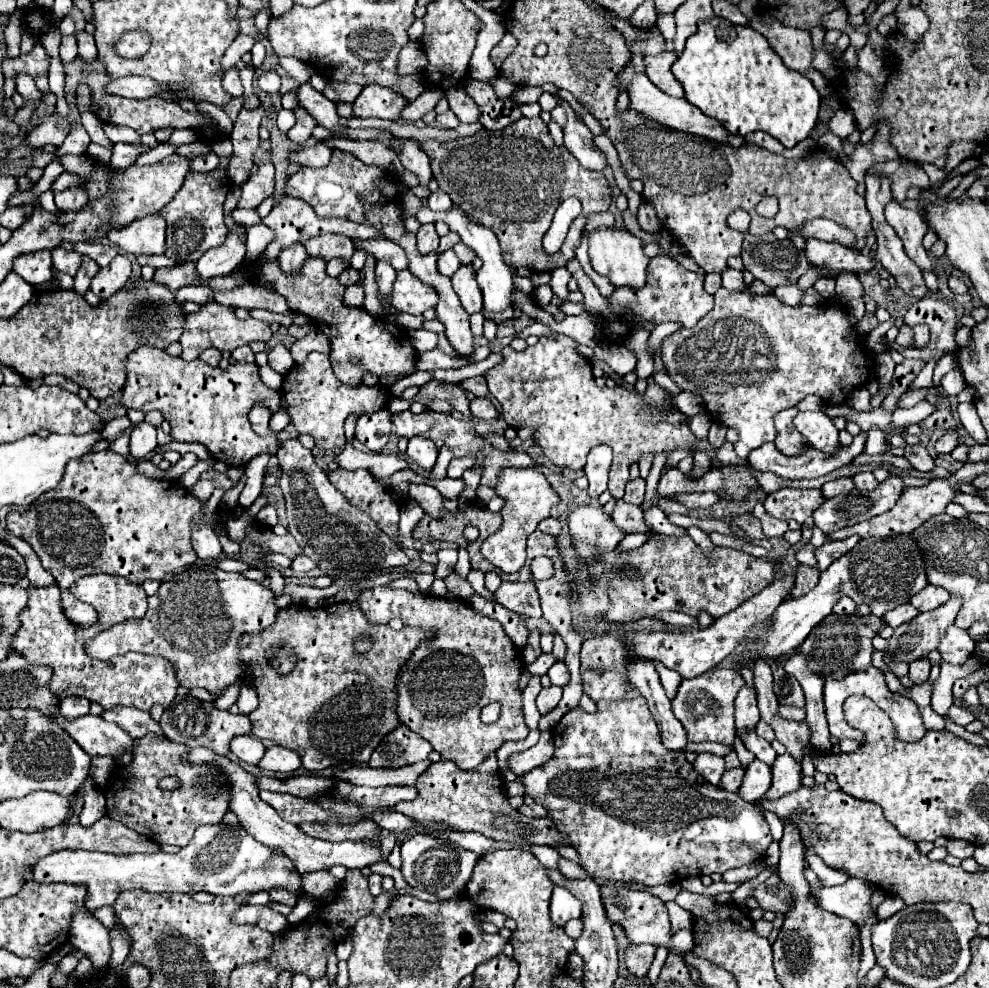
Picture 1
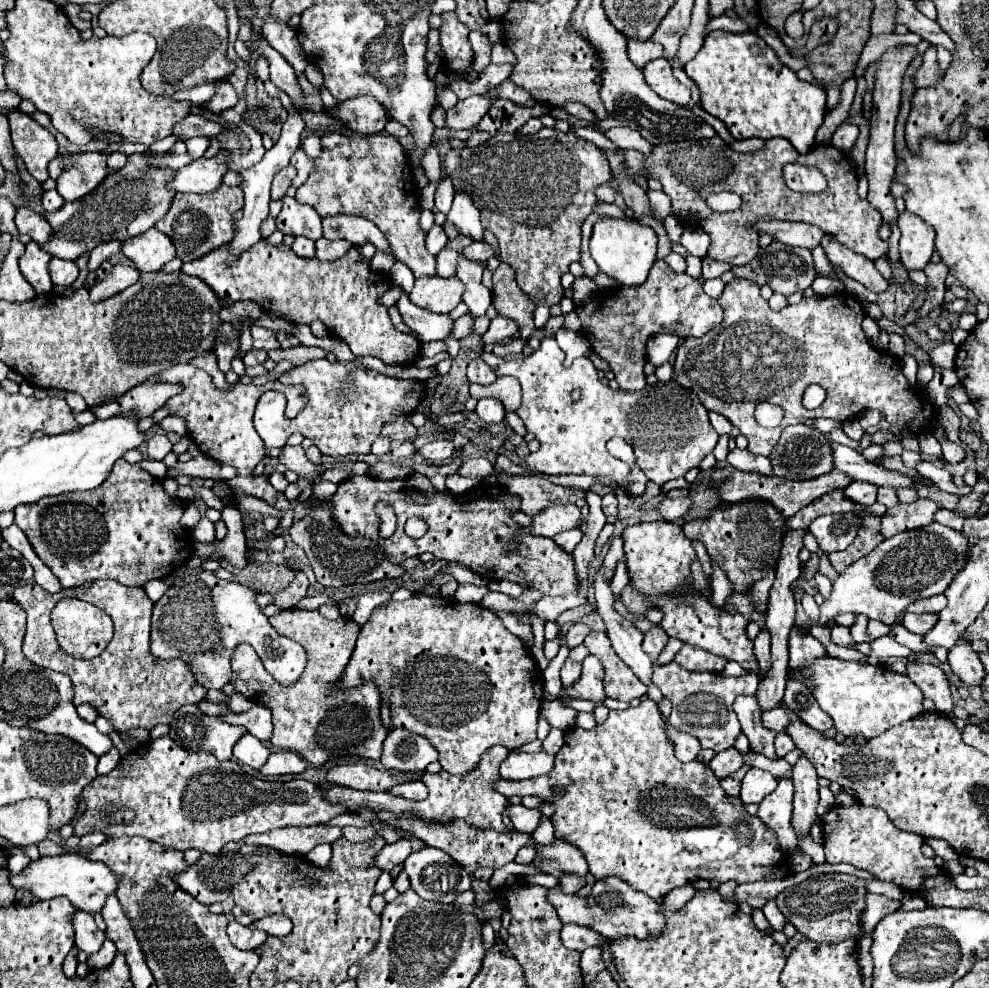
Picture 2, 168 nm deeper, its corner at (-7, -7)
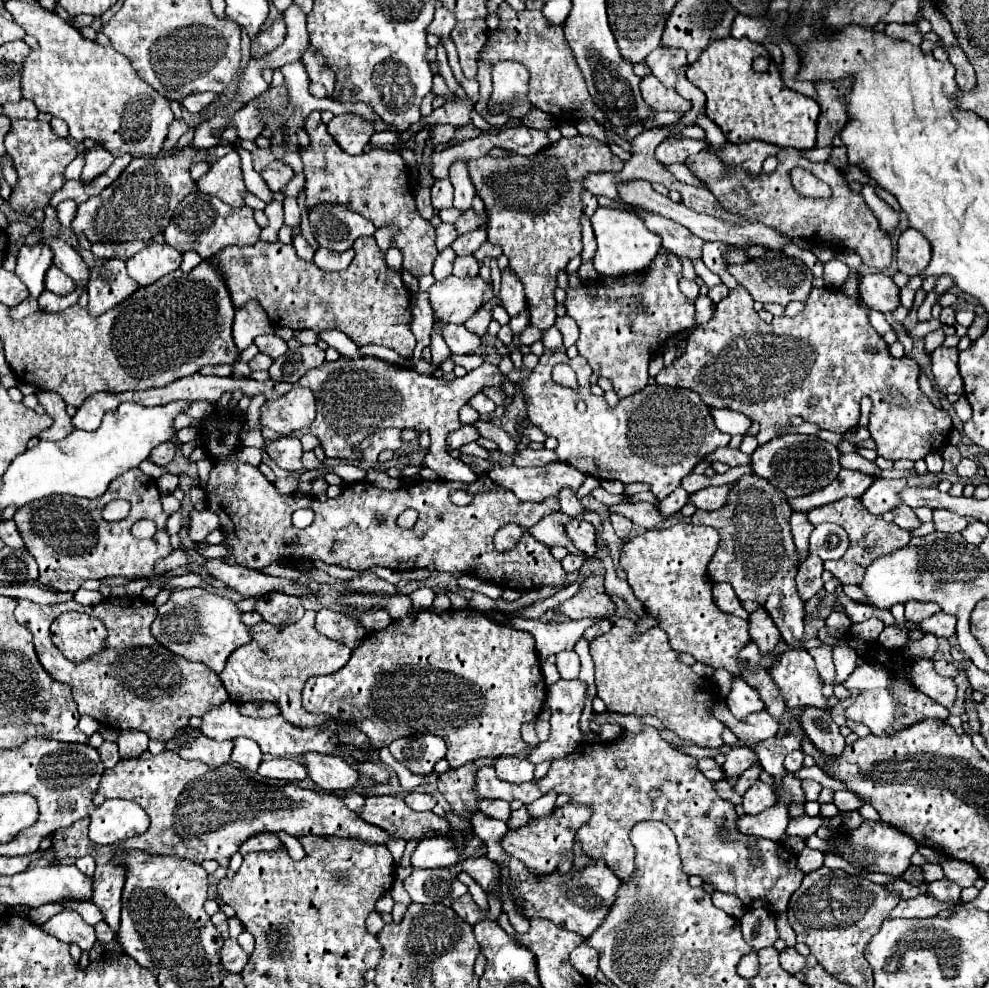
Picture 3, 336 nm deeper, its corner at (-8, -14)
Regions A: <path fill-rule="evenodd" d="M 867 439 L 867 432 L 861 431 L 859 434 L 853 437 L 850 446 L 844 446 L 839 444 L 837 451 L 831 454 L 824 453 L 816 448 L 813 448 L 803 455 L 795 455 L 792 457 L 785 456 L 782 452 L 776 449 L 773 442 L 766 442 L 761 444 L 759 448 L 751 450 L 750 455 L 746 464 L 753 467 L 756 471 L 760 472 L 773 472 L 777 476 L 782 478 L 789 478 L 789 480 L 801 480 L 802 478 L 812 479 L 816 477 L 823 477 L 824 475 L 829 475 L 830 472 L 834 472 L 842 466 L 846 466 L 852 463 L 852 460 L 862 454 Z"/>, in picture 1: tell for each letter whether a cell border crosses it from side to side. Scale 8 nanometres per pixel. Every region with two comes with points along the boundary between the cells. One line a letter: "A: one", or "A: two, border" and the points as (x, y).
A: one

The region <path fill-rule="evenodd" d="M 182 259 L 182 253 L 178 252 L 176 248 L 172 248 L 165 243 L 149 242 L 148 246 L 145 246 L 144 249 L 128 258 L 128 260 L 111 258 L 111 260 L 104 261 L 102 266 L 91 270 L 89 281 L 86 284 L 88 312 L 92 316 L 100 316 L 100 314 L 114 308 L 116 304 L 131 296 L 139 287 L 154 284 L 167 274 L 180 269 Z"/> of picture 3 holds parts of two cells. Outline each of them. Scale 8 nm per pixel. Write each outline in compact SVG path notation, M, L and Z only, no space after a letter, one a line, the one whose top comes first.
M149 242L125 263L130 277L139 287L146 287L180 269L182 259L182 253L176 248L165 243Z
M118 258L106 260L102 266L91 270L86 285L87 309L92 316L100 316L114 308L139 288L137 282L128 274L125 261Z

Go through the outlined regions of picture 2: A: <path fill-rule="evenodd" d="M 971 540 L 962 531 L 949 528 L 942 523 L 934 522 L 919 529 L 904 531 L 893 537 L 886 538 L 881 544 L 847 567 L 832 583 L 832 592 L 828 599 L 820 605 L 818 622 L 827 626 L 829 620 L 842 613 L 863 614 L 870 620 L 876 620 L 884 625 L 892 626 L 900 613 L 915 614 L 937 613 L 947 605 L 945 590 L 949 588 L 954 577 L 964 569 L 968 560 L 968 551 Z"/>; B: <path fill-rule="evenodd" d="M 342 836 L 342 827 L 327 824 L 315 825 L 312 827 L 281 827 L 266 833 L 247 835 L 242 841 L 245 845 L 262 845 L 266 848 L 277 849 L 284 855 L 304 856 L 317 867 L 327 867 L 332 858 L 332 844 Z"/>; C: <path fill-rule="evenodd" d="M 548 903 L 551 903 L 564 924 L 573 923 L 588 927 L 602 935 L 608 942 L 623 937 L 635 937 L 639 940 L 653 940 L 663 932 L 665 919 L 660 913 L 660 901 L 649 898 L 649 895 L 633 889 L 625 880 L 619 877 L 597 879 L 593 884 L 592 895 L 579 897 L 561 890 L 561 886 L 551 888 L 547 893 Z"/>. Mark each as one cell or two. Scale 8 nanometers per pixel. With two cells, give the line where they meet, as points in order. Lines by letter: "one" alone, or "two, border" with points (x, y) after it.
A: two, border (943, 594), (915, 600), (905, 608), (906, 611)
B: two, border (331, 844), (328, 842), (319, 843), (304, 857)
C: one

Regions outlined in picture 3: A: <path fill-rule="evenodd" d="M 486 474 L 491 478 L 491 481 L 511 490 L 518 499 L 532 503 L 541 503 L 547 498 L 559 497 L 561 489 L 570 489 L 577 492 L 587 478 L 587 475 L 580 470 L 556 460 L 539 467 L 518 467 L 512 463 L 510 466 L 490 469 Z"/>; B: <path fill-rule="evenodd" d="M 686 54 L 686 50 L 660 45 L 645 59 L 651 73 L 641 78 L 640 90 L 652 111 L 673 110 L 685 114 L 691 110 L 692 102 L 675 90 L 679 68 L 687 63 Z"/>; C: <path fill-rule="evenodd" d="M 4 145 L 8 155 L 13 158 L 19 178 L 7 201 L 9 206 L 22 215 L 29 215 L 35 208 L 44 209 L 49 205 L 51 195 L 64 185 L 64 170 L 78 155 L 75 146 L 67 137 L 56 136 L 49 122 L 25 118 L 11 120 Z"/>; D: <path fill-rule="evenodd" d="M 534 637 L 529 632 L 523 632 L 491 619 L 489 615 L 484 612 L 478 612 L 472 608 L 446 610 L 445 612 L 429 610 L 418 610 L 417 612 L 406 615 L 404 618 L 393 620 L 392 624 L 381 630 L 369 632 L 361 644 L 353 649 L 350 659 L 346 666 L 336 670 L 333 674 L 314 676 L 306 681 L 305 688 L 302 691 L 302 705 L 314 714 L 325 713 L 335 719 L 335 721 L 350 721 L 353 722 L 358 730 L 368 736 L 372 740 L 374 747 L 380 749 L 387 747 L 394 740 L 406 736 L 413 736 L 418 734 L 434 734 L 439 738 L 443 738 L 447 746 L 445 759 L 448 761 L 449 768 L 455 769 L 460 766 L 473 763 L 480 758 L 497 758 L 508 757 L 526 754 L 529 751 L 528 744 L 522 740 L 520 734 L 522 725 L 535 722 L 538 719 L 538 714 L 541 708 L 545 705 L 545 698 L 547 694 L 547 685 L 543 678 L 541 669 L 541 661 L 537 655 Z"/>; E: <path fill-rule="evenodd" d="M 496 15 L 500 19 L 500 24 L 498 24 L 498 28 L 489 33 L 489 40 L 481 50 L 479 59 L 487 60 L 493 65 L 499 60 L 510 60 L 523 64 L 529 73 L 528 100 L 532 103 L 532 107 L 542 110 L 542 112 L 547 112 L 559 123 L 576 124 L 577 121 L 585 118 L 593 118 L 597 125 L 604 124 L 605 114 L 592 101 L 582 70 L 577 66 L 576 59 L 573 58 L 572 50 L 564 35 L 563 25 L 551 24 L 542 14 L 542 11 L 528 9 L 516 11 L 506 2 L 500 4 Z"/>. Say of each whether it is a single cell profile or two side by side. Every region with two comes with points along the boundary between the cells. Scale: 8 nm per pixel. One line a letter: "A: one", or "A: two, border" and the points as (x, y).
A: one
B: two, border (651, 74), (655, 75), (666, 86), (674, 88)
C: one
D: one
E: one

